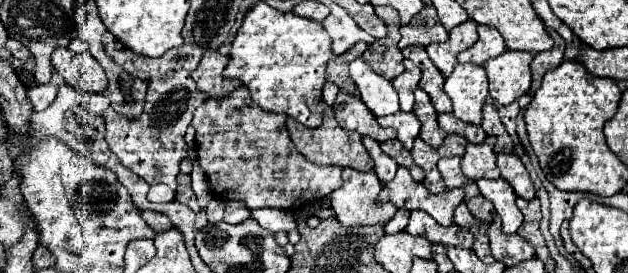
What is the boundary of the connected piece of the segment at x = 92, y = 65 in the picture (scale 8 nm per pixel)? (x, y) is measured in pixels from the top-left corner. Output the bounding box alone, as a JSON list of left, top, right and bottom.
[51,48,107,96]

